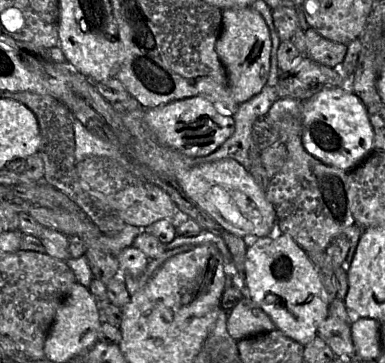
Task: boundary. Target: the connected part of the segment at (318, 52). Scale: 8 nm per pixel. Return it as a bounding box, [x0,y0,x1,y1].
[304,28,347,67]

